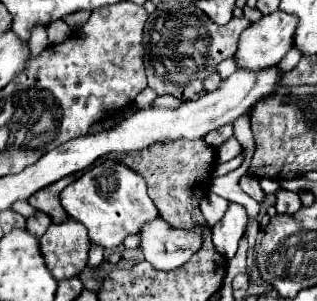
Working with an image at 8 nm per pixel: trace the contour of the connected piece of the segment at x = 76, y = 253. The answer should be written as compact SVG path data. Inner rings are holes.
M73 219L51 223L39 239L41 253L57 281L79 275L87 265L89 237L87 229Z

